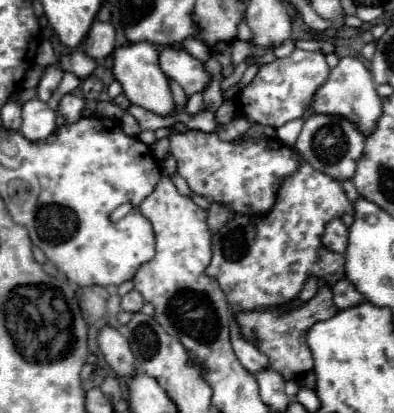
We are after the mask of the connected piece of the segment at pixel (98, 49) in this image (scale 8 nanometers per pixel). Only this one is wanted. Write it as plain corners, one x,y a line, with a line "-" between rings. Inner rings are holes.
94,21
86,41
84,41
84,51
86,55
94,59
104,59
112,53
114,49
114,39
116,39
116,29
110,21

